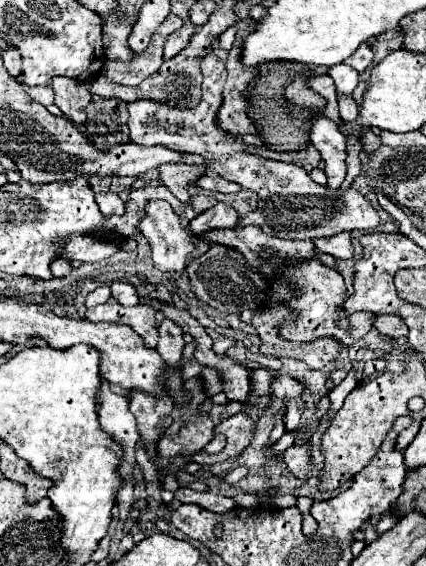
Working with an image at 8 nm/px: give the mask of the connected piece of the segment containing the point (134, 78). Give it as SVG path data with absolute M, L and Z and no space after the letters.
M168 16L160 26L158 30L152 34L152 40L148 44L148 48L140 54L134 56L132 62L128 64L122 64L122 62L106 62L104 68L106 68L106 78L110 82L116 82L116 84L124 84L124 86L136 86L140 84L144 78L148 78L150 74L154 74L160 64L164 62L162 60L162 48L164 48L164 42L166 38L182 28L182 20L178 16Z

